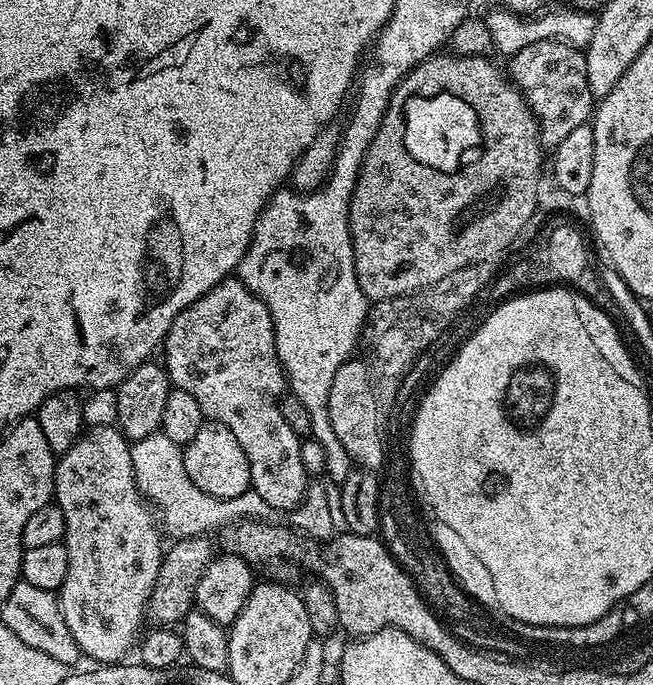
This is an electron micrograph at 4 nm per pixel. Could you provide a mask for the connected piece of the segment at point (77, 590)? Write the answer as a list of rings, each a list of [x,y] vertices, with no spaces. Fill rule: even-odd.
[[[115,425],[89,427],[70,450],[59,455],[53,499],[62,510],[62,542],[69,559],[66,579],[58,593],[61,614],[85,657],[90,656],[100,664],[117,663],[139,639],[148,610],[150,590],[154,590],[166,548],[160,545],[162,528],[157,513],[137,489],[131,445]]]

